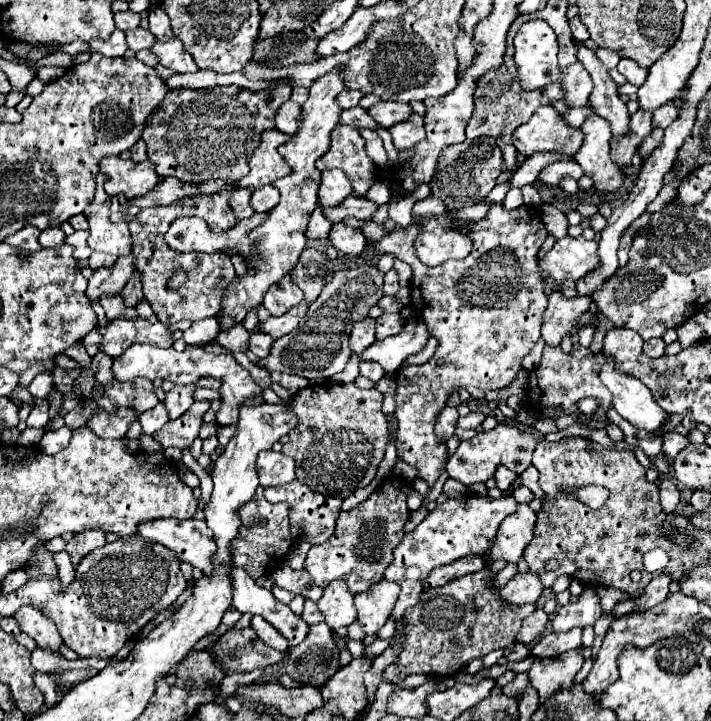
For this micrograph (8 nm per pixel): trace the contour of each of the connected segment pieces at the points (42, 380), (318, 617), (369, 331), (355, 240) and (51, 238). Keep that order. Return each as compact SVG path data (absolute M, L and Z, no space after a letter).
M44 372L44 374L36 376L30 386L28 386L30 394L42 400L48 397L50 392L52 392L52 388L54 388L54 386L52 386L52 374L50 374L50 372Z
M306 600L306 604L304 604L304 612L302 612L302 618L304 618L308 624L324 622L324 616L320 614L317 604L314 604L312 600Z
M364 318L356 322L350 332L350 350L354 354L362 354L372 342L376 342L376 320Z
M344 222L332 224L330 236L328 240L332 242L334 248L338 248L342 254L350 254L350 256L358 256L364 252L366 248L366 238L360 230L346 226Z
M48 228L40 234L40 246L42 248L56 248L56 246L64 244L64 238L66 238L66 234L60 228Z

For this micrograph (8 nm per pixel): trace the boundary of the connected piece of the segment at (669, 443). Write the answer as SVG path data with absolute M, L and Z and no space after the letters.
M666 432L662 438L664 438L664 454L668 460L674 460L676 454L680 454L680 450L684 450L684 446L690 444L688 436L682 436L678 432Z

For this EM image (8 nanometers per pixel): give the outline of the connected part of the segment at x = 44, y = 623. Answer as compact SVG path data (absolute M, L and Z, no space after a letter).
M22 606L16 610L14 618L20 624L20 630L32 636L40 648L52 648L58 652L62 638L48 616L40 614L40 610L34 610L34 606Z

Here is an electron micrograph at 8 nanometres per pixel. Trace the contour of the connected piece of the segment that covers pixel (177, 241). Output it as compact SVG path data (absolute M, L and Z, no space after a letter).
M254 214L226 232L212 232L202 218L178 218L166 232L166 242L176 252L228 252L228 248L236 248L248 258L252 248L248 232L264 222L264 218L266 214Z

